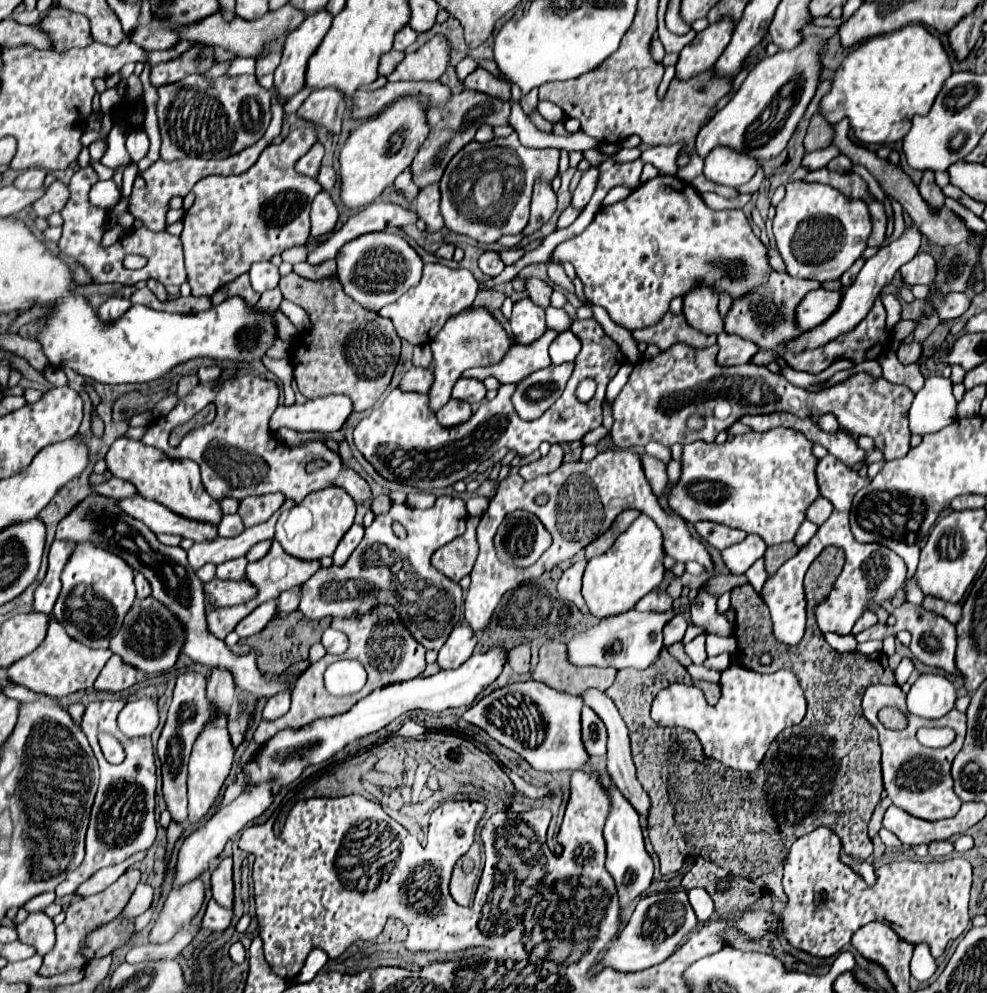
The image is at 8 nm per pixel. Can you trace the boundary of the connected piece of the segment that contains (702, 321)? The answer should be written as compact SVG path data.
M697 289L695 293L687 293L683 303L683 315L691 327L701 333L721 333L723 319L717 311L717 295L711 289Z

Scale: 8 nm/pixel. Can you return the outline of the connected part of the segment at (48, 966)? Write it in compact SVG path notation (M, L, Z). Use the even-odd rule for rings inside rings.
M129 867L113 885L109 885L107 889L95 893L95 895L89 895L89 897L83 897L83 899L75 899L69 909L67 909L67 917L61 925L57 925L55 933L57 933L57 943L55 947L43 957L43 965L41 965L41 975L57 975L57 973L65 973L69 969L81 969L85 967L87 963L87 957L83 955L83 941L87 937L87 933L95 931L97 927L105 925L107 921L115 919L121 909L125 907L125 903L129 901L131 893L135 891L135 887L139 885L141 881L141 871L139 869L133 869Z

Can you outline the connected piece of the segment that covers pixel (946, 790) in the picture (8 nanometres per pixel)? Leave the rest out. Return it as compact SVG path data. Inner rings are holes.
M889 685L889 687L867 687L865 689L865 695L863 695L863 715L879 731L879 741L883 745L883 759L881 759L883 783L885 783L885 791L887 791L891 803L901 807L909 815L915 815L915 817L927 819L927 821L953 817L959 811L959 807L961 807L961 801L953 793L953 779L951 779L949 771L951 771L951 763L953 763L955 755L959 753L959 749L963 745L963 739L965 739L965 731L967 731L967 717L965 717L965 713L961 713L957 709L951 709L941 719L919 719L919 717L913 717L909 713L909 715L905 715L907 721L909 721L907 729L891 731L877 717L877 713L881 711L879 707L881 707L883 699L889 701L889 705L899 701L897 709L903 715L907 713L907 707L905 707L905 693L901 691L901 687ZM919 727L951 727L955 731L955 741L951 743L951 751L947 751L947 747L931 749L931 747L921 745L917 741L917 737L915 737ZM915 757L923 757L923 761L915 761ZM941 759L943 759L943 765L939 765Z

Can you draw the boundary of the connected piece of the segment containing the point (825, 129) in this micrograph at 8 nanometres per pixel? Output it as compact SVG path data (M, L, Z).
M815 113L809 123L809 129L807 129L805 149L815 151L819 147L827 147L827 145L831 145L831 139L833 139L831 125L827 125L827 121L819 113Z

